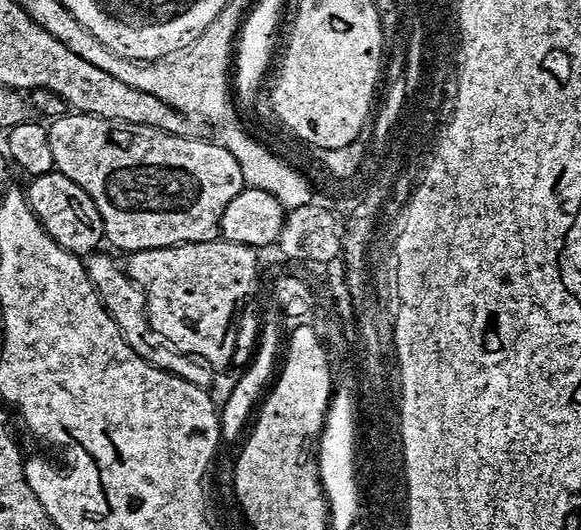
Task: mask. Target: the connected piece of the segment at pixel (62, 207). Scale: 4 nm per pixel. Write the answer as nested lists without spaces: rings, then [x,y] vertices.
[[[49,170],[46,174],[35,174],[29,179],[30,186],[25,187],[26,199],[40,224],[68,252],[79,256],[89,256],[103,245],[102,217],[88,192],[80,188],[68,176],[59,174],[57,170]]]

